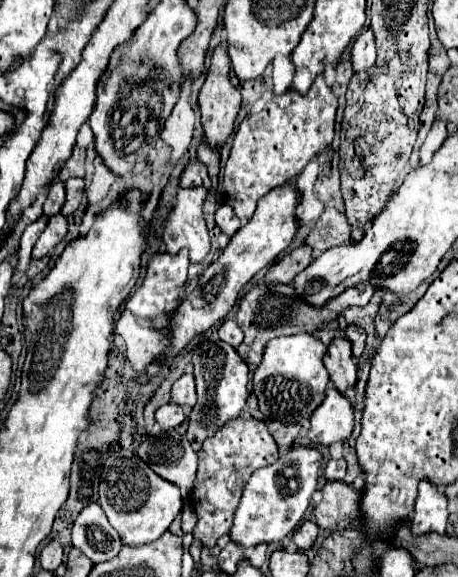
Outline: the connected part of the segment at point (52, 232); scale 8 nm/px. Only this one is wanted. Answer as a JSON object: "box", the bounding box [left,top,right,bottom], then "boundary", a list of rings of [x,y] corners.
{"box":[31,213,67,259],"boundary":[[[57,213],[57,215],[53,215],[53,217],[49,219],[45,231],[43,231],[41,237],[37,239],[31,257],[33,257],[33,259],[41,259],[41,257],[47,255],[65,235],[67,235],[67,219],[65,219],[61,213]]]}

